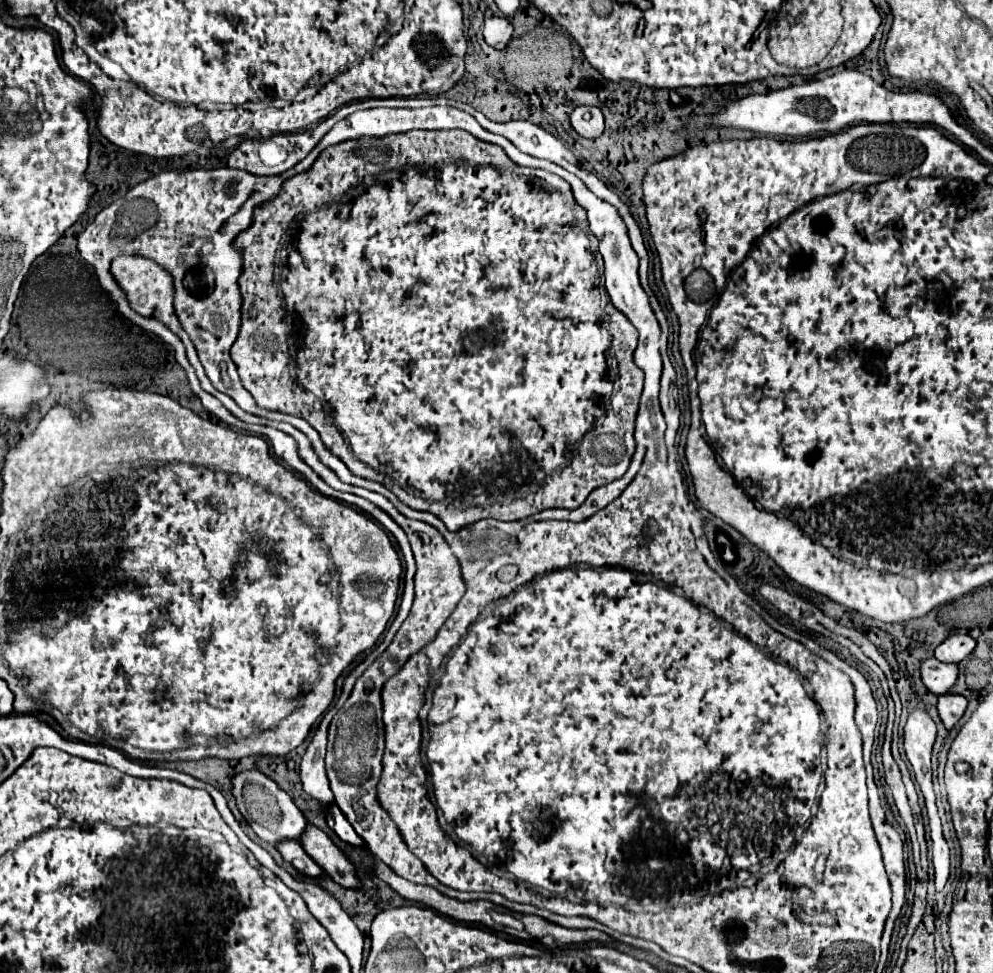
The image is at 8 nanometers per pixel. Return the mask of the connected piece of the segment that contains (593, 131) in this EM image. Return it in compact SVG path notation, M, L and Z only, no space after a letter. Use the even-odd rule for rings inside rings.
M577 107L571 113L571 127L585 139L597 139L603 135L605 119L599 107ZM591 113L591 119L585 119L583 115Z

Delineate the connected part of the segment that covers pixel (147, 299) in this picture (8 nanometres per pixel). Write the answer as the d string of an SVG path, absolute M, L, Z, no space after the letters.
M119 255L111 263L111 273L115 275L117 283L127 291L129 303L137 313L159 317L185 345L191 341L185 329L181 327L177 313L173 311L173 277L169 275L169 271L165 271L163 267L157 267L153 259L145 259L143 255Z

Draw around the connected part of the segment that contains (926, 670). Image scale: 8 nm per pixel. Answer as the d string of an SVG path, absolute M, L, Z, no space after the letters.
M935 657L925 659L921 663L921 679L925 683L925 687L933 693L933 695L945 695L951 691L951 687L955 685L959 675L957 665L949 665L949 663L941 663Z

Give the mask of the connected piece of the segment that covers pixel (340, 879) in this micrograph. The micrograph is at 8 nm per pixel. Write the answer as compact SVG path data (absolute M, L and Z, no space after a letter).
M309 823L309 827L305 827L305 835L301 835L299 843L305 849L305 853L317 865L321 865L323 871L335 883L339 883L341 887L361 887L349 859L341 853L341 849L321 829L317 829L315 825Z

